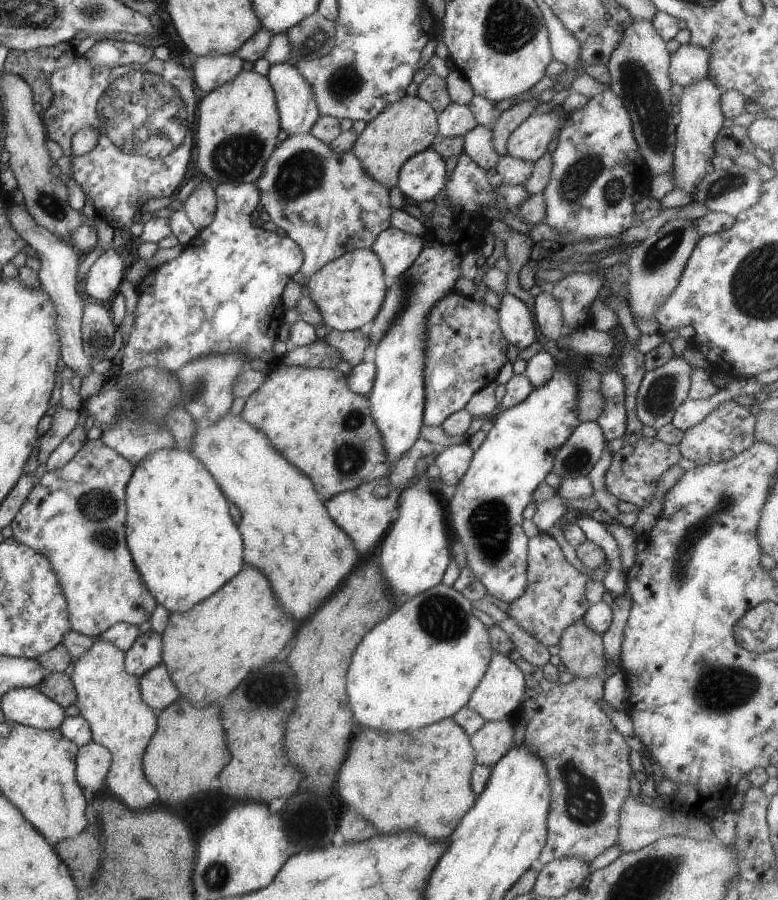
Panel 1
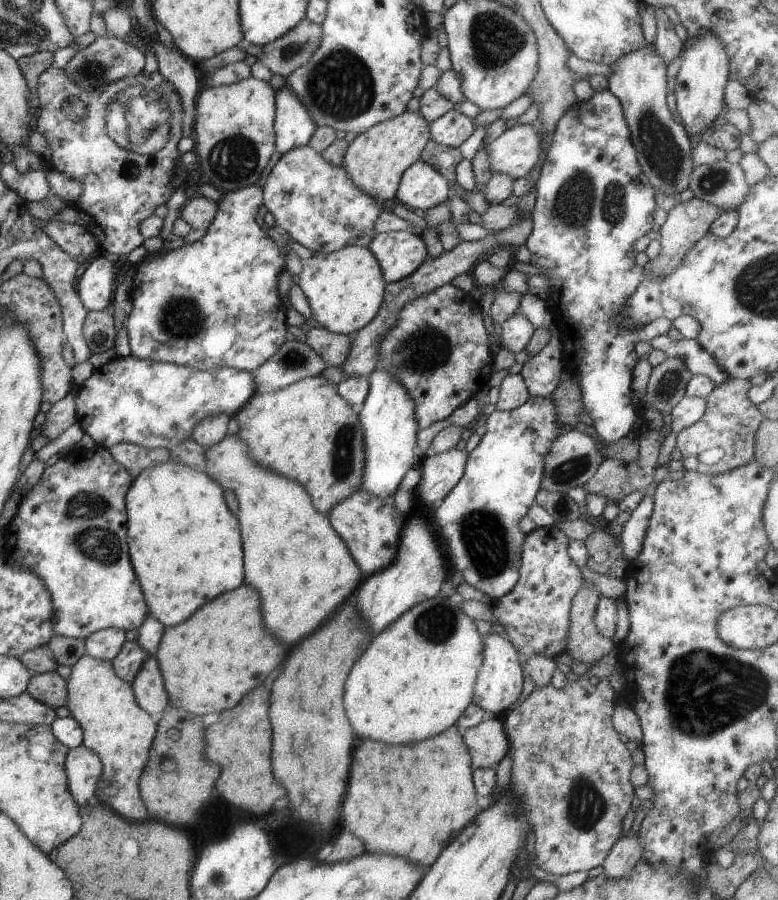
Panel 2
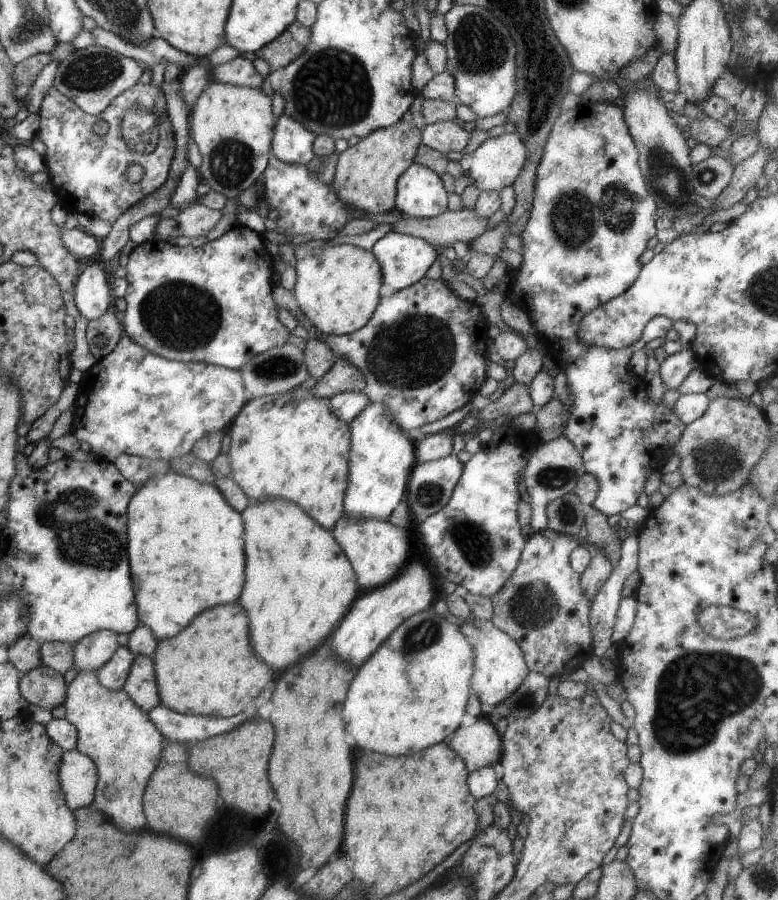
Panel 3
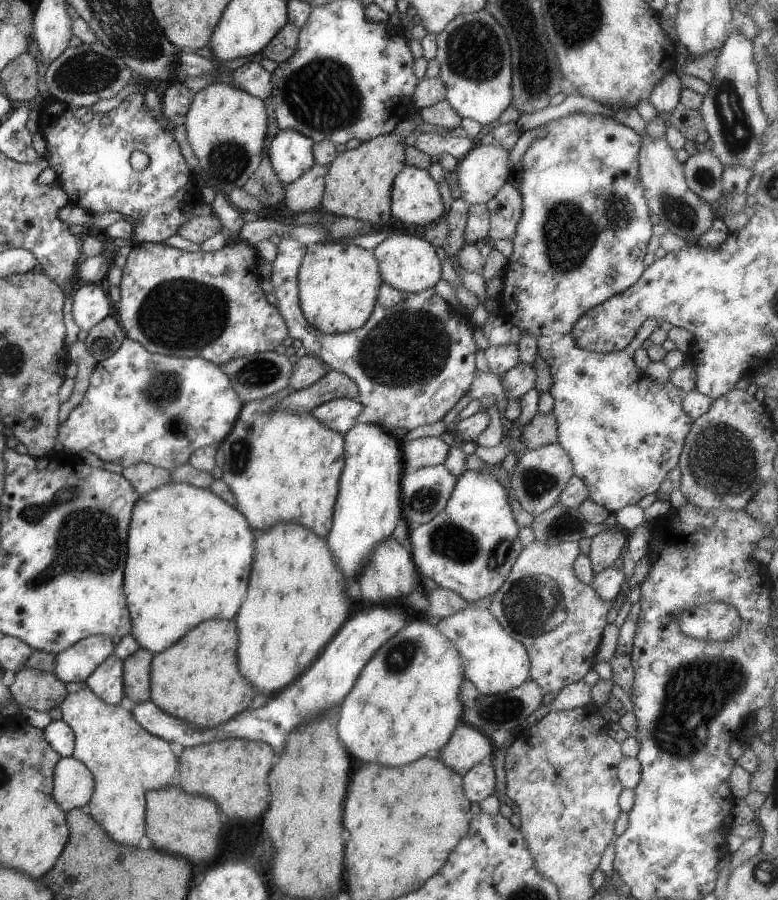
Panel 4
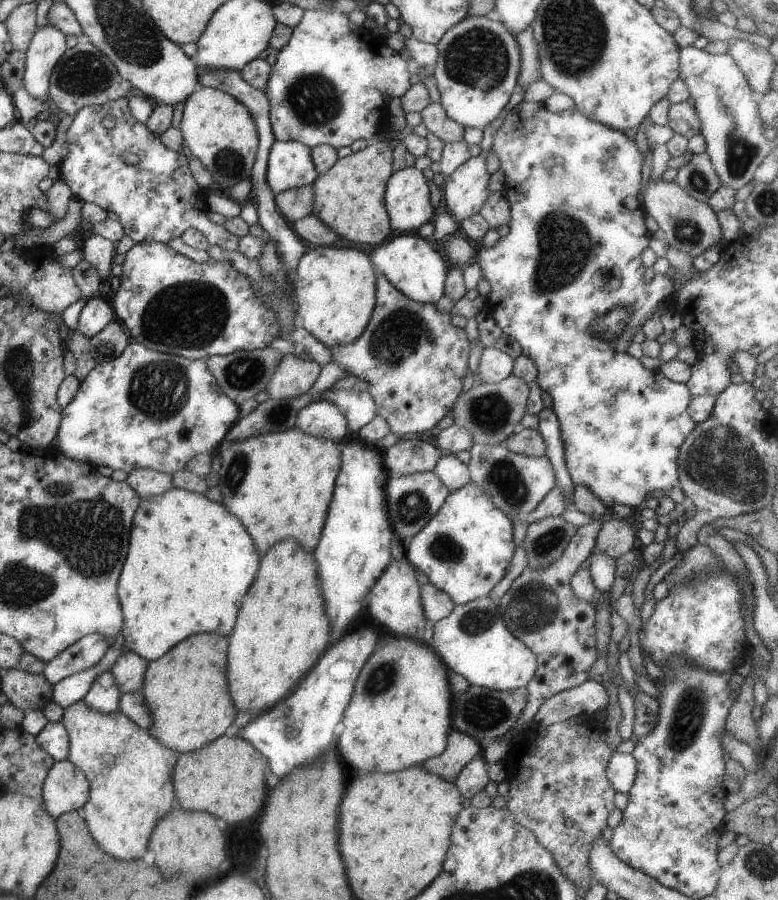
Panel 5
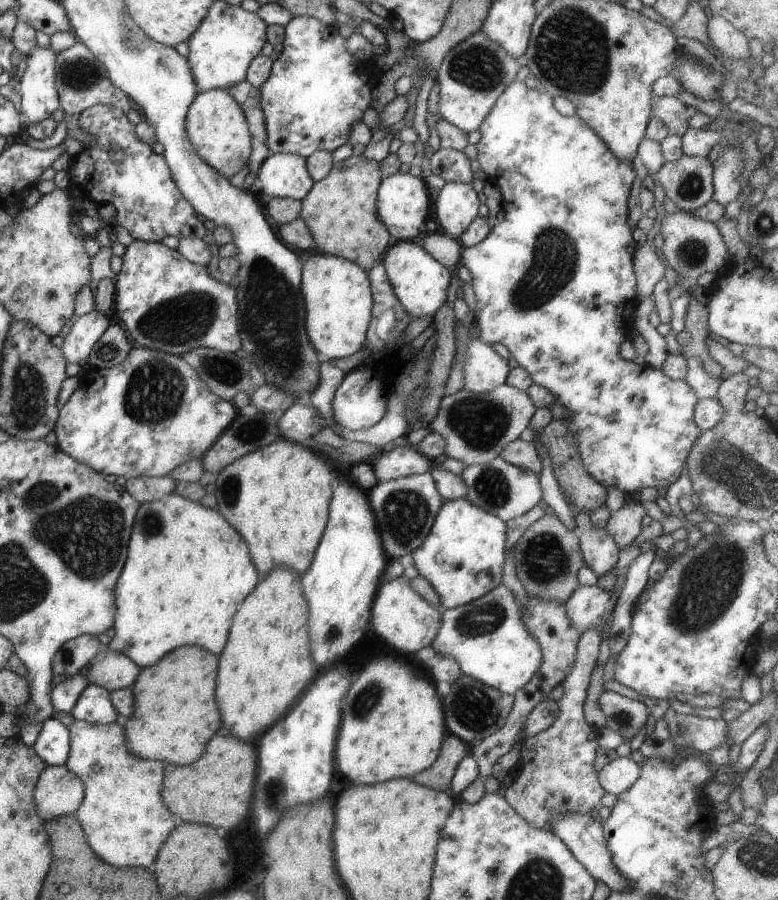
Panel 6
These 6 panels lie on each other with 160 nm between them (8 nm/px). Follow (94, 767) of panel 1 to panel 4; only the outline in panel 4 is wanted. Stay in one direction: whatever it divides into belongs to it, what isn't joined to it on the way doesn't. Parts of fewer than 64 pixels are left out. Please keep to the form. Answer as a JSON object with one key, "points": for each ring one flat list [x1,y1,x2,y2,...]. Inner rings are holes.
{"points":[[72,754,60,757,53,767,52,797,63,811,85,807,94,789,89,769]]}

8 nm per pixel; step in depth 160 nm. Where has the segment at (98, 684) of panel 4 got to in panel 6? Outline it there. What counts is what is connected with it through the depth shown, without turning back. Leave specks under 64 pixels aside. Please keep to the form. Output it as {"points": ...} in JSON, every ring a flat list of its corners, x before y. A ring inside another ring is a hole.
{"points":[[91,683,81,691,70,713,74,719,93,724,105,724,120,720,111,702,110,691]]}

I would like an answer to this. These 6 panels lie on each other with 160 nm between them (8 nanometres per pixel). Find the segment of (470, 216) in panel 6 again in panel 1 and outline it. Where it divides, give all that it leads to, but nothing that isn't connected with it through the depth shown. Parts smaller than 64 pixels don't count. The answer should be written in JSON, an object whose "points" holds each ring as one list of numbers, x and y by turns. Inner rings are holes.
{"points":[[563,110,560,114,551,111,529,116,509,134,505,142,507,155,523,162,535,162,555,143,566,116]]}

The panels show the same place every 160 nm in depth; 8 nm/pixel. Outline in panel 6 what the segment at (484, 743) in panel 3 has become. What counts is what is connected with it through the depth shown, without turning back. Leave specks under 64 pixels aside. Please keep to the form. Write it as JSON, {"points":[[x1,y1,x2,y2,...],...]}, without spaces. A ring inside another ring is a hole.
{"points":[[446,732,437,758,419,774,413,776,413,782,429,787,436,791,445,791,450,788,450,780,455,772,458,762,469,752,469,745,457,738,454,734]]}

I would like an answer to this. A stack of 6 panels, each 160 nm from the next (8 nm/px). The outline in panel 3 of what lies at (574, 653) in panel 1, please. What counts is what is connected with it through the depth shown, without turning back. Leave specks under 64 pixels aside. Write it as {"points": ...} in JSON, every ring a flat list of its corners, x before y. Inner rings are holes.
{"points":[[587,543,585,546,590,552,590,561,580,574,580,589,583,596,592,601,594,594,601,588,613,566,599,547]]}

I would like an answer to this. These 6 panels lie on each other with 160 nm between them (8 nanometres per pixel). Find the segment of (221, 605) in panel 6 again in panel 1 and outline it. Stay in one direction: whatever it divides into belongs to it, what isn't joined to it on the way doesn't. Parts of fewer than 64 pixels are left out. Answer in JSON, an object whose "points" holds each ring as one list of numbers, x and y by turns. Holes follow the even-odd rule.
{"points":[[157,450,147,454,125,486,126,520,124,526,125,543,131,554,131,561,149,590,149,594,160,606,185,612,209,594,223,586,237,570,241,570,241,536,237,526,229,516,229,503,217,487,214,479,207,473,199,460,190,452]]}

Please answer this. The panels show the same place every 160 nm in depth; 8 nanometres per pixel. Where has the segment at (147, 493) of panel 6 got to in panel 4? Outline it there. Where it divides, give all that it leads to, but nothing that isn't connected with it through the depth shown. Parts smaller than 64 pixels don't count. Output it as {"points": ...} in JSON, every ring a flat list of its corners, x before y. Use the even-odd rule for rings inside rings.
{"points":[[149,463,129,465,121,471,121,476,128,480,140,495,163,486,170,481,170,471]]}

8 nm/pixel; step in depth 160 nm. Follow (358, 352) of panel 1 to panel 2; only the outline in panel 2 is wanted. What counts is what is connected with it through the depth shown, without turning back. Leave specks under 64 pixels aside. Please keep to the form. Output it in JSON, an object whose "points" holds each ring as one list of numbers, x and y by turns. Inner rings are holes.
{"points":[[312,327,306,332,305,340,326,366,341,366,347,358,350,342,350,335,340,335,325,330,323,327]]}

